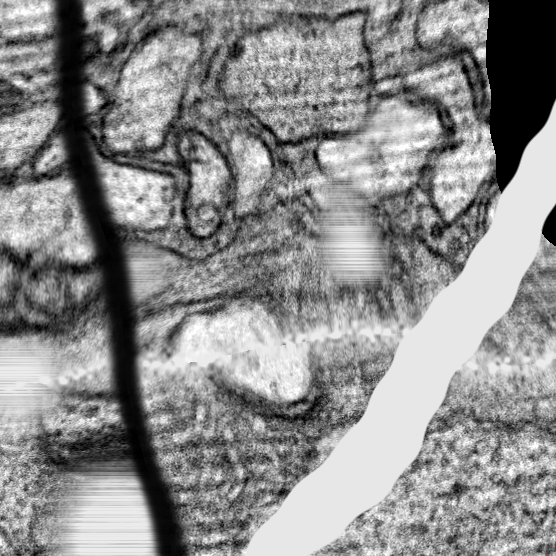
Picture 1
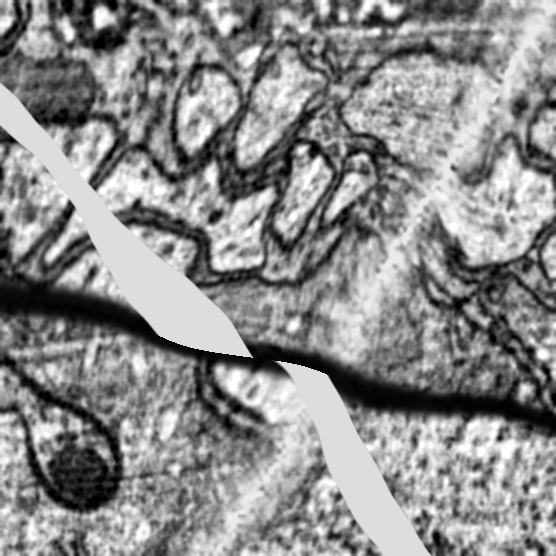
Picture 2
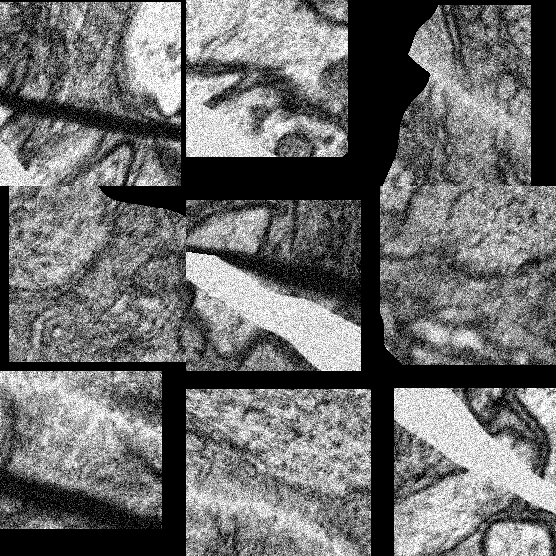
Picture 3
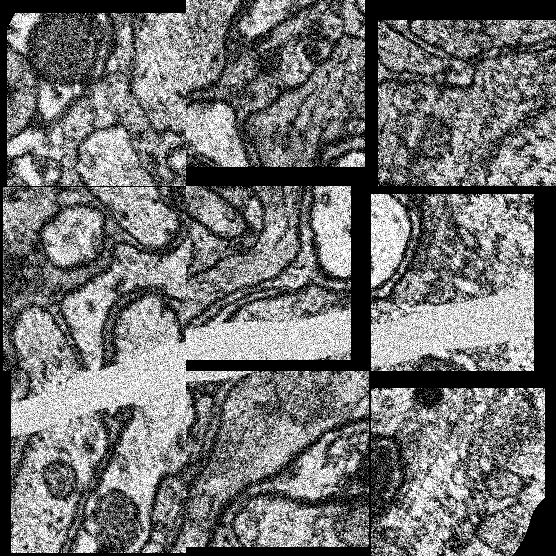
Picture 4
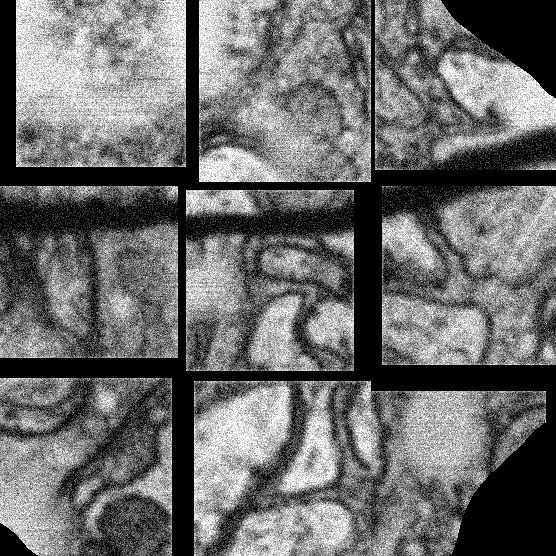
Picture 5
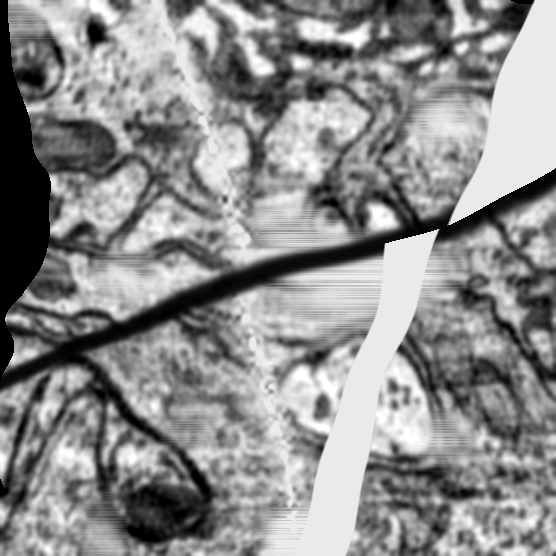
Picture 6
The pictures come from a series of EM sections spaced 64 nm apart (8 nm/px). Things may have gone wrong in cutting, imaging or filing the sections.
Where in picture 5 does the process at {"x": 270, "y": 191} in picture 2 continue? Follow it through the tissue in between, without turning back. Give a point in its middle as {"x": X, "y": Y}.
{"x": 272, "y": 341}

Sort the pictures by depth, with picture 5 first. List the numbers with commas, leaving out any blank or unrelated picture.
5, 4, 6, 1, 3, 2

